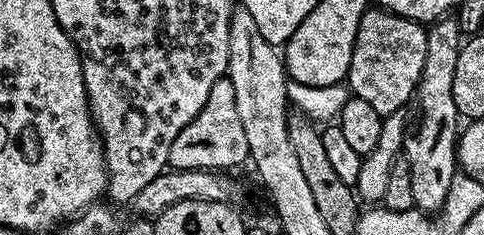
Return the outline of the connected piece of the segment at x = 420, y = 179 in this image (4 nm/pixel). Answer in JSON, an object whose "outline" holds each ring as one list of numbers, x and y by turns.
{"outline":[[446,16,432,23,426,29,427,60,423,60,423,72,417,85,415,106,417,102,417,123,410,125,405,131,403,156,411,168,411,192,415,195,414,207,422,215,436,215,443,208,443,200,447,200,447,191,451,188,451,180,459,173,457,165,457,139,459,137,459,115,455,108,455,63,459,61,459,52,463,45,463,35,456,17]]}

